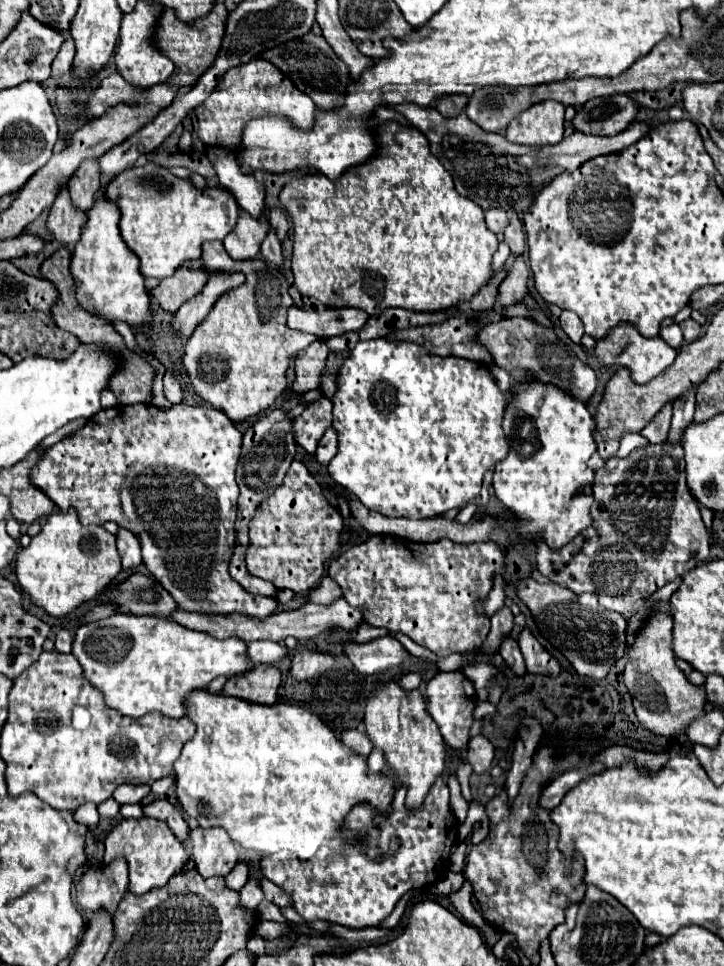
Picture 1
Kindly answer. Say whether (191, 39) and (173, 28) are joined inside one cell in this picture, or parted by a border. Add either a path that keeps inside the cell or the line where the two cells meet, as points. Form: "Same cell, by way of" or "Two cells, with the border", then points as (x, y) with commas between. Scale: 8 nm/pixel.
Same cell, by way of (185, 31)

